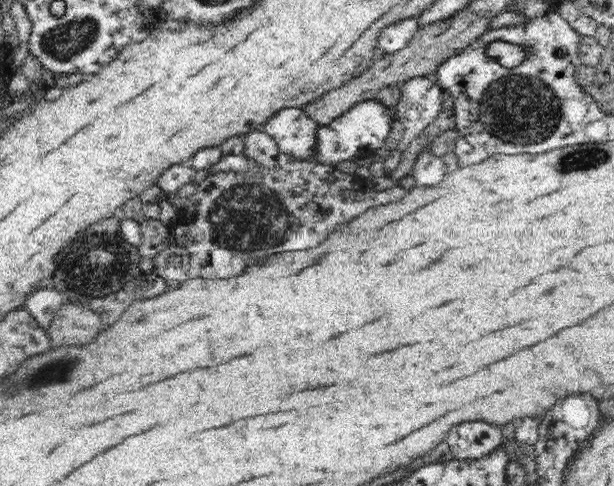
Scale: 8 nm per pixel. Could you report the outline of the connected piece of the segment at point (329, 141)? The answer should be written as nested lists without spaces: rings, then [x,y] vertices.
[[[378,98],[355,104],[348,112],[328,126],[319,127],[318,132],[318,156],[317,160],[324,164],[337,164],[356,156],[366,154],[366,148],[380,148],[390,130],[390,123],[395,119],[391,108],[387,107]]]

